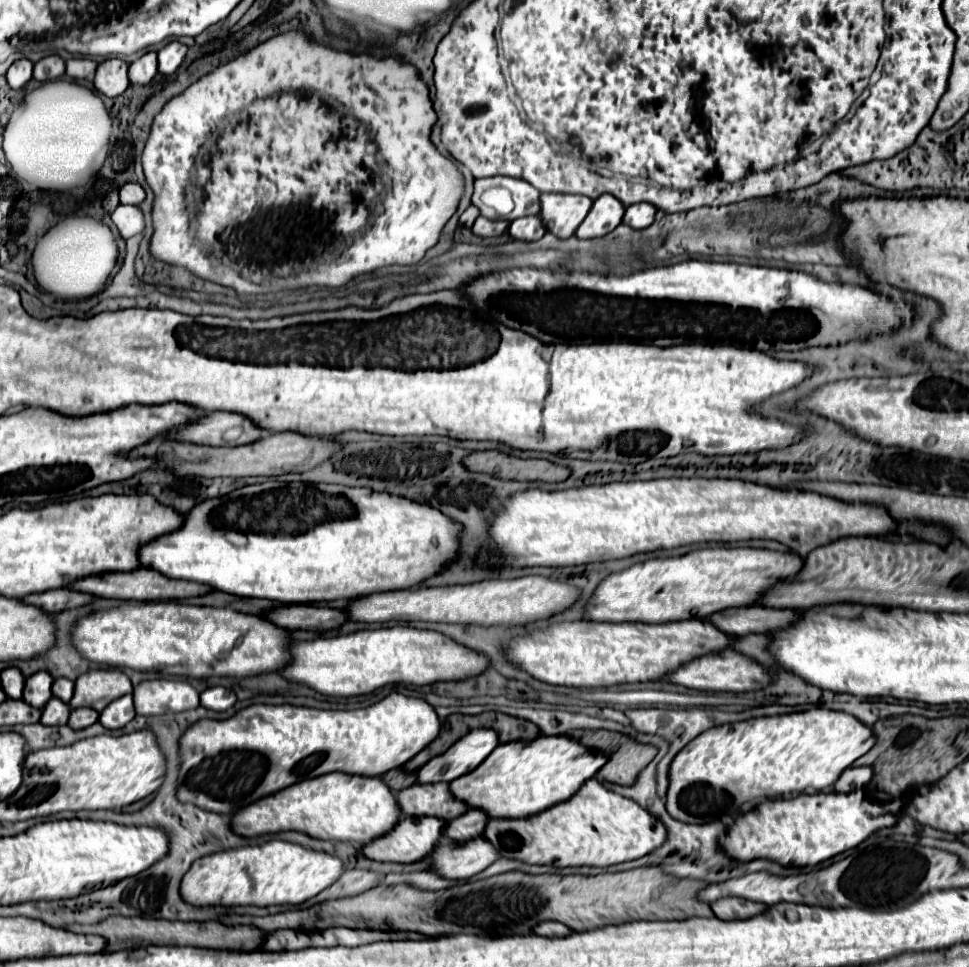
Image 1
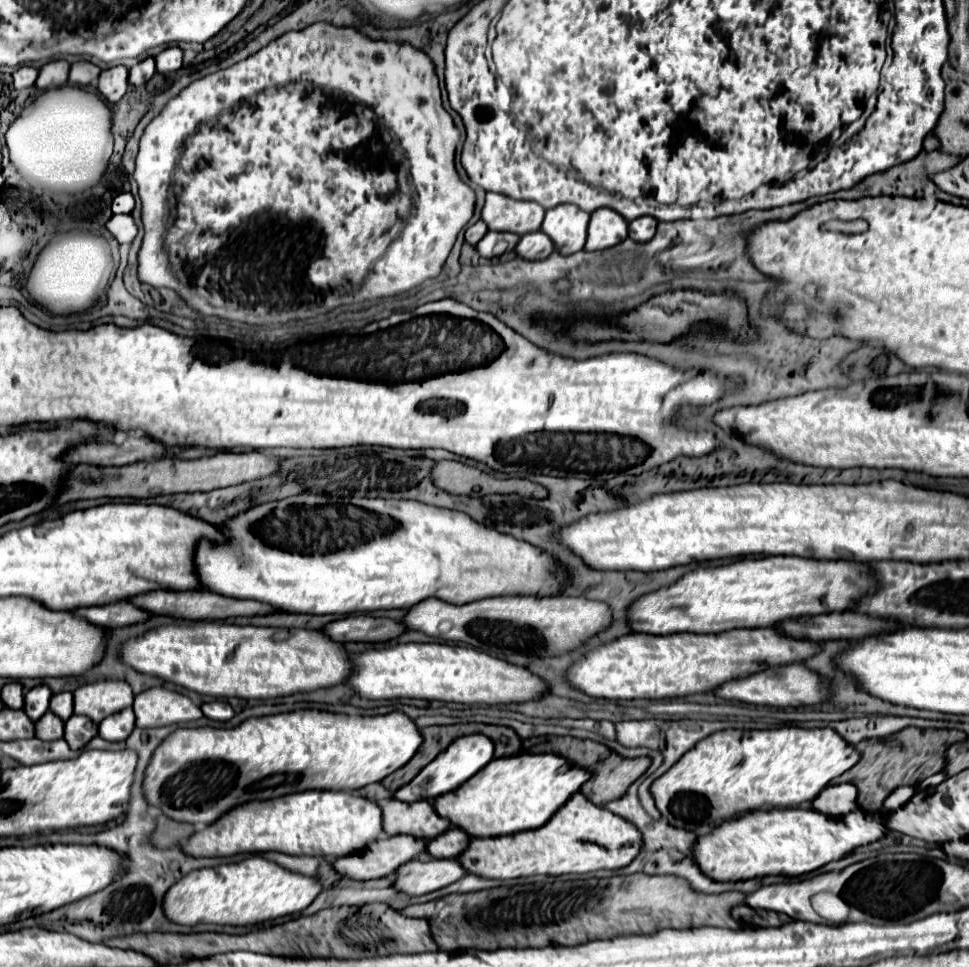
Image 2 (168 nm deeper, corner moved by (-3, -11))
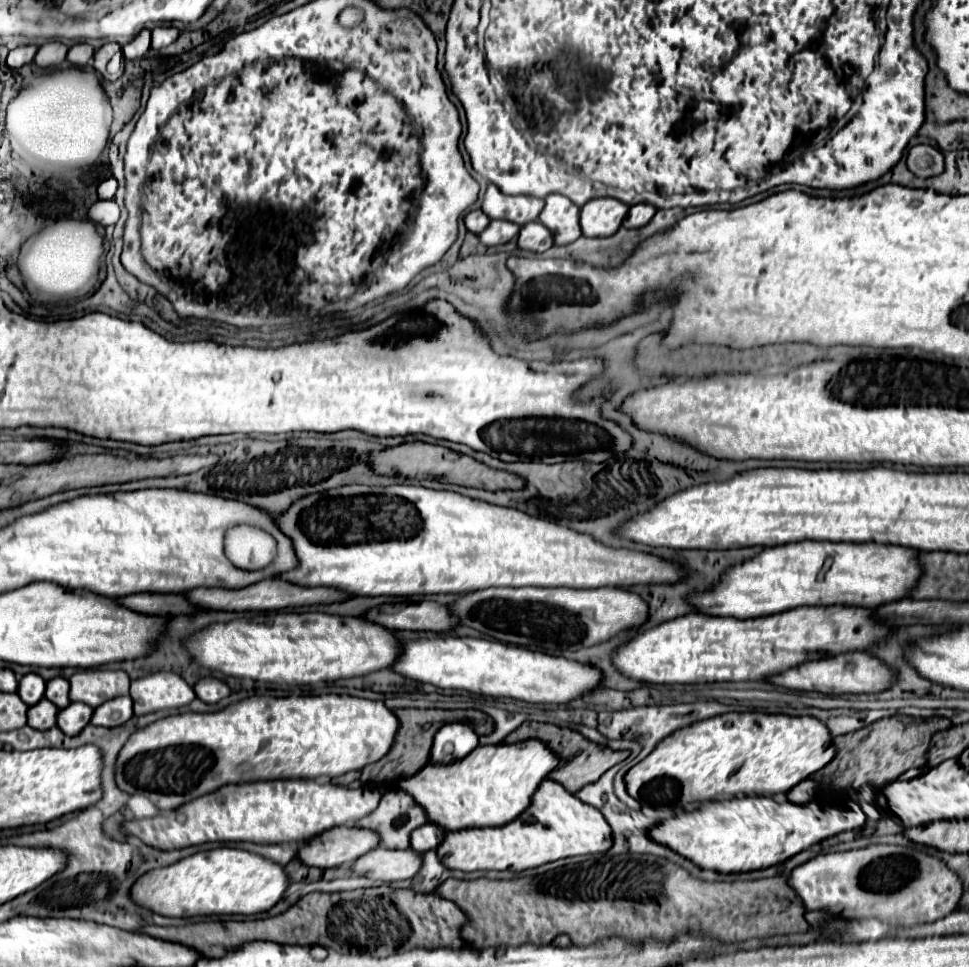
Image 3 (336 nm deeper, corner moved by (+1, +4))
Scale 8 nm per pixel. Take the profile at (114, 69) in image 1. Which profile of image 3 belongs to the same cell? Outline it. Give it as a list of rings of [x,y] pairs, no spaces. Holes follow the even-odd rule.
[[[107,43],[99,51],[95,51],[93,67],[103,75],[103,79],[117,81],[123,75],[123,67],[125,67],[125,57],[123,57],[121,45]]]

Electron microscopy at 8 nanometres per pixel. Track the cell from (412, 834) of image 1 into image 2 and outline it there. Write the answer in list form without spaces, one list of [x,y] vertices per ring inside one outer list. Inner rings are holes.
[[[413,836],[379,838],[367,844],[363,852],[337,858],[331,866],[335,872],[351,880],[383,878],[395,872],[403,862],[413,860],[423,850],[425,850],[425,842]]]

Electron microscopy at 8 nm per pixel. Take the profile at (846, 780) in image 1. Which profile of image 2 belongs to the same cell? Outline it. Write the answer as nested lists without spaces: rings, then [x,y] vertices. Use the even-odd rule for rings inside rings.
[[[837,784],[827,786],[817,800],[811,802],[813,810],[827,812],[829,816],[845,816],[853,812],[857,806],[857,788],[853,784]]]

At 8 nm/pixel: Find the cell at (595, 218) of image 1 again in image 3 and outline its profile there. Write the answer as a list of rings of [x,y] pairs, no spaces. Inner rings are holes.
[[[597,197],[587,201],[581,207],[581,229],[585,237],[609,237],[617,233],[621,227],[629,205],[611,199],[611,197]]]

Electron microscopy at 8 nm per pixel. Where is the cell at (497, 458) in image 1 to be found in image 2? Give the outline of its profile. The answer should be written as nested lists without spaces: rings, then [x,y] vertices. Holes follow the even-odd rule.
[[[439,460],[433,464],[431,480],[437,488],[443,488],[449,494],[467,494],[467,496],[519,494],[523,498],[535,498],[535,500],[547,498],[547,490],[535,482],[521,478],[497,480],[477,468],[449,460]]]

